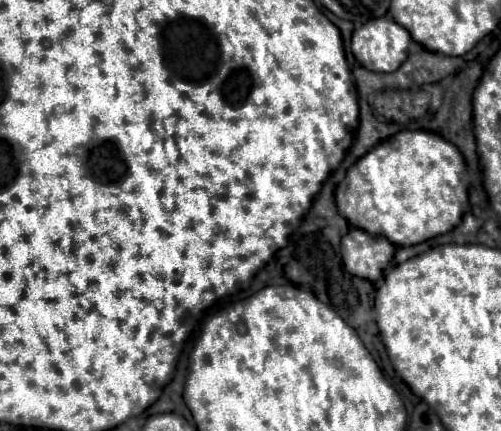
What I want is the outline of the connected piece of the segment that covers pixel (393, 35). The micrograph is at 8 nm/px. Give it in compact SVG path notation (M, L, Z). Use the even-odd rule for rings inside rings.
M384 16L364 23L352 34L352 54L374 72L394 72L408 56L410 34Z

